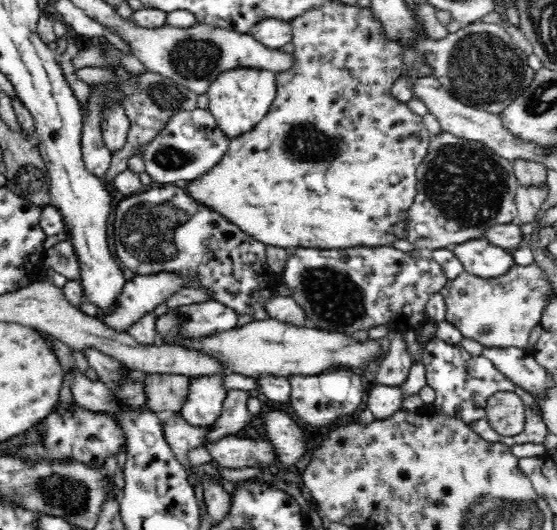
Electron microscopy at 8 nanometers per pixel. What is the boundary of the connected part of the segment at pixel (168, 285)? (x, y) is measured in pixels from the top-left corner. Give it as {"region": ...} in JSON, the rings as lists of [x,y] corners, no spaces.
{"region":[[[176,274],[135,275],[123,285],[115,311],[103,317],[101,324],[126,332],[146,311],[153,310],[155,305],[163,303],[168,295],[183,286],[182,277]]]}

